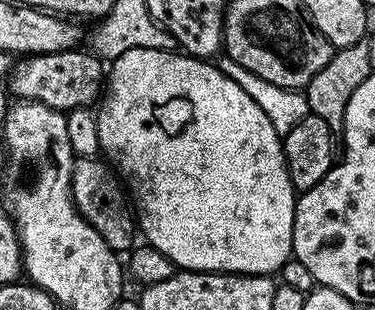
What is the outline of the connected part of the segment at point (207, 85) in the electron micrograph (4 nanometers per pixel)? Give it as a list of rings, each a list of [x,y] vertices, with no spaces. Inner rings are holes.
[[[129,49],[129,53],[121,53],[121,57],[113,60],[109,67],[109,74],[105,79],[105,90],[101,95],[101,102],[97,107],[97,133],[99,134],[99,150],[105,156],[106,162],[117,172],[118,178],[125,184],[126,190],[129,192],[130,198],[133,200],[133,211],[137,216],[137,227],[150,246],[161,249],[161,253],[165,253],[165,257],[169,257],[169,261],[175,263],[176,268],[184,271],[213,271],[216,273],[234,273],[236,275],[266,275],[278,272],[283,266],[285,260],[292,258],[293,252],[293,217],[295,216],[295,201],[297,192],[291,183],[291,178],[287,172],[287,163],[283,160],[283,141],[277,130],[273,129],[273,121],[265,115],[265,110],[249,97],[245,90],[241,89],[241,85],[230,79],[225,73],[219,71],[218,66],[214,62],[204,61],[198,57],[192,57],[186,53],[176,53],[175,51],[158,51],[157,49]]]

